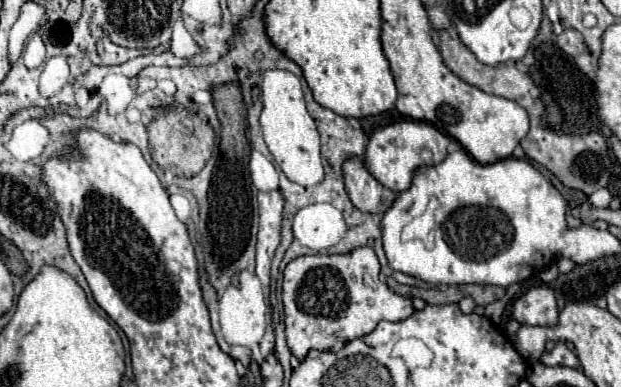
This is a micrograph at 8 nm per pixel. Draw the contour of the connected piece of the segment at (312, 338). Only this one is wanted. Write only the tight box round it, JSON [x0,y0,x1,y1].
[283,247,415,361]

